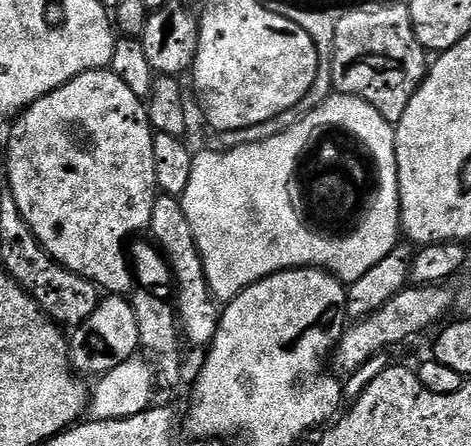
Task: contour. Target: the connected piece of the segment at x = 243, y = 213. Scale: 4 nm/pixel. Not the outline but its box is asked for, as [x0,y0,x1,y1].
[180,95,402,303]

